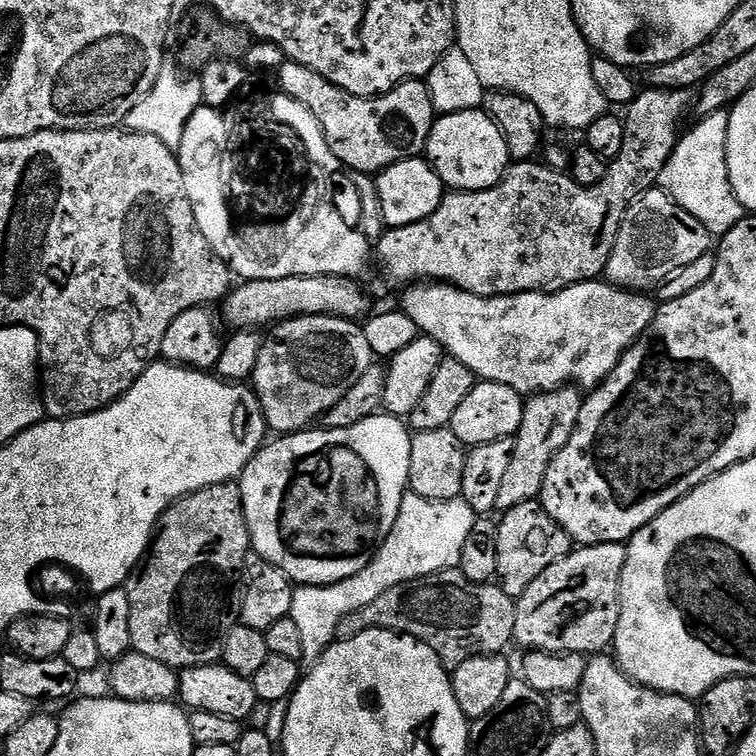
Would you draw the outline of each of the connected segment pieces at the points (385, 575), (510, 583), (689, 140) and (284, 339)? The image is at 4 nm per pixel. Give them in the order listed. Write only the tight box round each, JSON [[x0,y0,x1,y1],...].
[[292,491,478,662],[496,499,574,598],[658,111,744,238],[250,316,374,434]]

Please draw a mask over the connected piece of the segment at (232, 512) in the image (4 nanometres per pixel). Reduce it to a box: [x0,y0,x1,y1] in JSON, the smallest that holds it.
[126,482,250,670]

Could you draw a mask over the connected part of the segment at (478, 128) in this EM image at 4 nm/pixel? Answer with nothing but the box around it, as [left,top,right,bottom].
[426,110,510,192]

